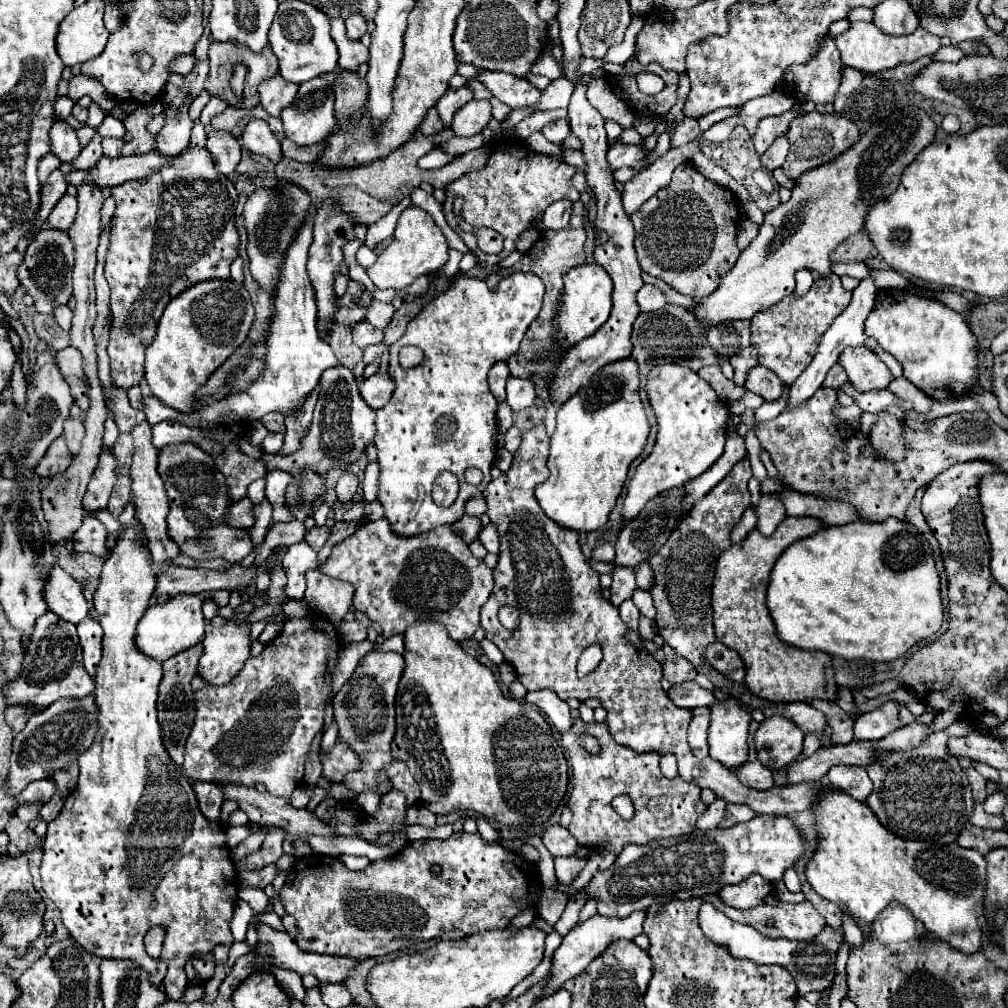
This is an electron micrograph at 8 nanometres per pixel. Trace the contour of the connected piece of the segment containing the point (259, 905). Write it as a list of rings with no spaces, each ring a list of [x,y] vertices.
[[[240,887],[238,897],[242,897],[256,915],[262,915],[268,907],[268,897],[266,897],[264,889],[260,889],[260,887]]]

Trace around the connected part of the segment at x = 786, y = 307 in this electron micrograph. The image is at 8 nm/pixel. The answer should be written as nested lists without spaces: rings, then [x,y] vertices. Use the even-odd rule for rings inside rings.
[[[832,273],[828,277],[816,279],[804,297],[790,295],[766,311],[756,313],[750,319],[750,343],[758,349],[758,363],[772,369],[782,379],[782,383],[794,383],[812,361],[824,329],[828,329],[828,325],[832,325],[832,321],[848,307],[850,297],[852,293],[842,287],[840,277]]]

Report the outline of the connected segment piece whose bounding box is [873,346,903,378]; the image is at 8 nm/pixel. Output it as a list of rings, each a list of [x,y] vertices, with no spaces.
[[[877,346],[873,351],[890,369],[892,375],[895,378],[901,377],[903,375],[902,366],[900,363],[892,357],[888,352],[884,351],[880,346]]]

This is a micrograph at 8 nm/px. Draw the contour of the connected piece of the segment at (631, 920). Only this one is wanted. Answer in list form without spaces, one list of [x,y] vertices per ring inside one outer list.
[[[636,911],[636,913],[630,913],[628,917],[624,919],[616,919],[616,917],[600,917],[600,915],[594,915],[590,917],[588,921],[584,923],[578,923],[564,939],[562,939],[562,945],[556,949],[554,953],[554,959],[552,959],[552,981],[546,985],[546,991],[544,995],[550,995],[554,991],[558,991],[564,981],[576,977],[576,973],[582,973],[582,969],[594,961],[596,957],[600,957],[600,953],[606,951],[608,945],[620,941],[620,939],[628,939],[632,941],[636,935],[642,933],[642,923],[644,923],[644,917],[646,913],[644,911]]]

